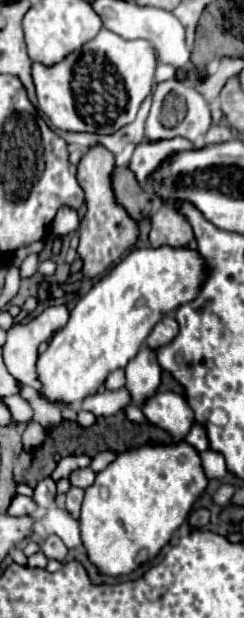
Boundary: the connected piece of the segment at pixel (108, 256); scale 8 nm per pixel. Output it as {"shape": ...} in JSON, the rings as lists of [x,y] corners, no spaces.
{"shape":[[[103,146],[91,148],[83,156],[83,160],[79,164],[77,180],[79,180],[81,188],[85,190],[87,214],[81,220],[81,224],[79,224],[79,246],[77,246],[77,254],[83,260],[83,276],[85,276],[85,280],[91,280],[91,278],[103,274],[127,250],[131,250],[135,246],[137,238],[139,238],[139,226],[137,226],[137,222],[115,200],[113,172],[115,172],[115,156],[107,148],[103,148]]]}

